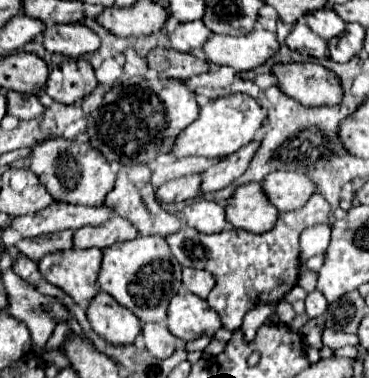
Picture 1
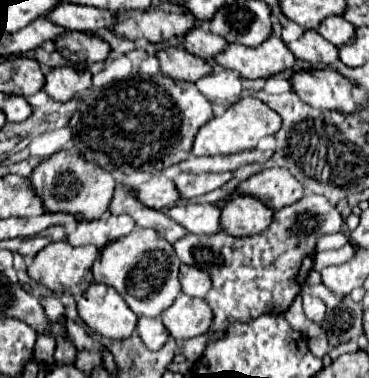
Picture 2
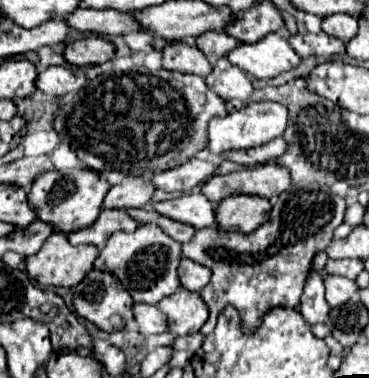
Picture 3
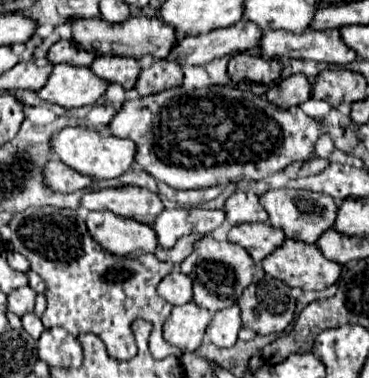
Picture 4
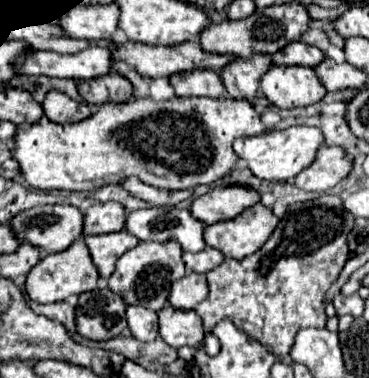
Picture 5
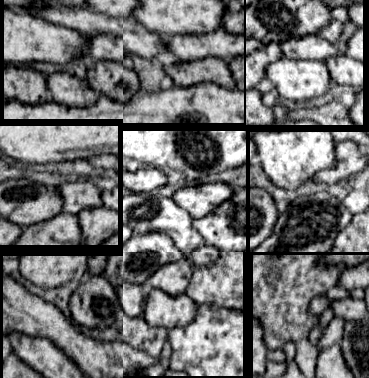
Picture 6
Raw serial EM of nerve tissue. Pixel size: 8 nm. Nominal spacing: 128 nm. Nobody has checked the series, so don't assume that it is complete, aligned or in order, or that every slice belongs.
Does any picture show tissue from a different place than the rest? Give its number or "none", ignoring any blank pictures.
none

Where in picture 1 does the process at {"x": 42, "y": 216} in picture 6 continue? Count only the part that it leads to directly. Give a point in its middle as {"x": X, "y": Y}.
{"x": 75, "y": 175}

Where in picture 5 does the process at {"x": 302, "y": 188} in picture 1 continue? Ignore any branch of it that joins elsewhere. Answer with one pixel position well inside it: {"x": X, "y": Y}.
{"x": 222, "y": 204}

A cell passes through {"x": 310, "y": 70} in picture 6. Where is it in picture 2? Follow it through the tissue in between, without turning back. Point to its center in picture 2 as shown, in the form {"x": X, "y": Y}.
{"x": 271, "y": 58}

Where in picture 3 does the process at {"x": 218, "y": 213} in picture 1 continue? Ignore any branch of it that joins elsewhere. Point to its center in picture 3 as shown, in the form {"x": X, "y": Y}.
{"x": 198, "y": 211}

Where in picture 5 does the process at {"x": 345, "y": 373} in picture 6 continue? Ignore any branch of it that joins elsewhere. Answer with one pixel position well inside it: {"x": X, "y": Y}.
{"x": 321, "y": 350}

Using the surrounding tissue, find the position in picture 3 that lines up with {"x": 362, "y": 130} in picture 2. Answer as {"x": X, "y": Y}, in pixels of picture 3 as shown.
{"x": 360, "y": 119}

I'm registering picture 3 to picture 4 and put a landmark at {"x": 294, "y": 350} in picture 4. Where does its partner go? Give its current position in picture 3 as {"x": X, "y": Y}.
{"x": 74, "y": 342}

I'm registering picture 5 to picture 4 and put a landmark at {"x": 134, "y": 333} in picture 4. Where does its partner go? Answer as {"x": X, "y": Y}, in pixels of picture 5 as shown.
{"x": 237, "y": 333}

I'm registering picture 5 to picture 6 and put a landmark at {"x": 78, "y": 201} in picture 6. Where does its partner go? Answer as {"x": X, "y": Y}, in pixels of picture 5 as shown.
{"x": 87, "y": 225}

